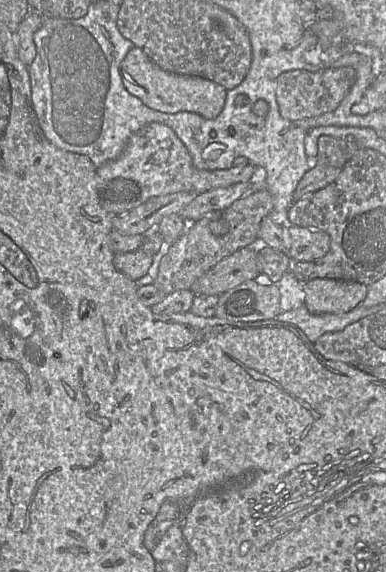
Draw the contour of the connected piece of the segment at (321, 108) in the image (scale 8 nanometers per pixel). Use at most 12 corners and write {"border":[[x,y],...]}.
{"border":[[350,66],[283,72],[279,113],[296,121],[333,111]]}

